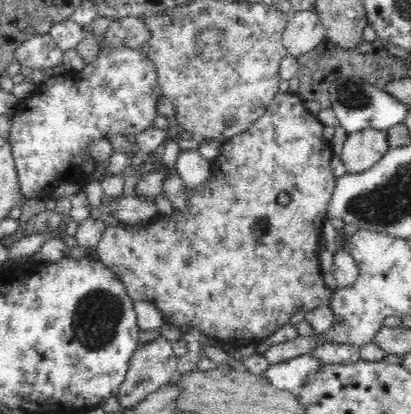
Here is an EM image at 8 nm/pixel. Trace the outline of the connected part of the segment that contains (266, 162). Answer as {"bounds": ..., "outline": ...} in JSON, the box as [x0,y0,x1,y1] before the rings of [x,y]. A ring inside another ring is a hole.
{"bounds":[95,91,336,350],"outline":[[[290,91],[279,93],[274,102],[269,106],[265,115],[253,124],[247,132],[233,136],[228,141],[223,141],[221,146],[221,156],[213,160],[213,180],[205,186],[189,189],[189,203],[191,208],[183,211],[173,211],[170,216],[160,215],[157,220],[145,225],[108,225],[103,232],[100,244],[96,248],[95,257],[101,259],[109,269],[113,269],[115,275],[123,281],[127,294],[133,300],[145,300],[155,303],[165,322],[181,330],[186,328],[199,328],[206,333],[211,333],[211,338],[218,338],[229,346],[240,350],[244,346],[259,343],[261,340],[271,338],[277,333],[277,329],[289,324],[291,316],[299,312],[307,312],[312,308],[329,305],[333,296],[333,291],[324,282],[320,267],[319,253],[321,250],[321,240],[319,236],[324,223],[327,221],[327,207],[331,193],[333,192],[336,177],[331,169],[331,158],[333,158],[333,145],[323,135],[324,124],[305,108],[304,100],[299,94]],[[285,192],[289,194],[291,202],[279,204],[279,194]]]}

